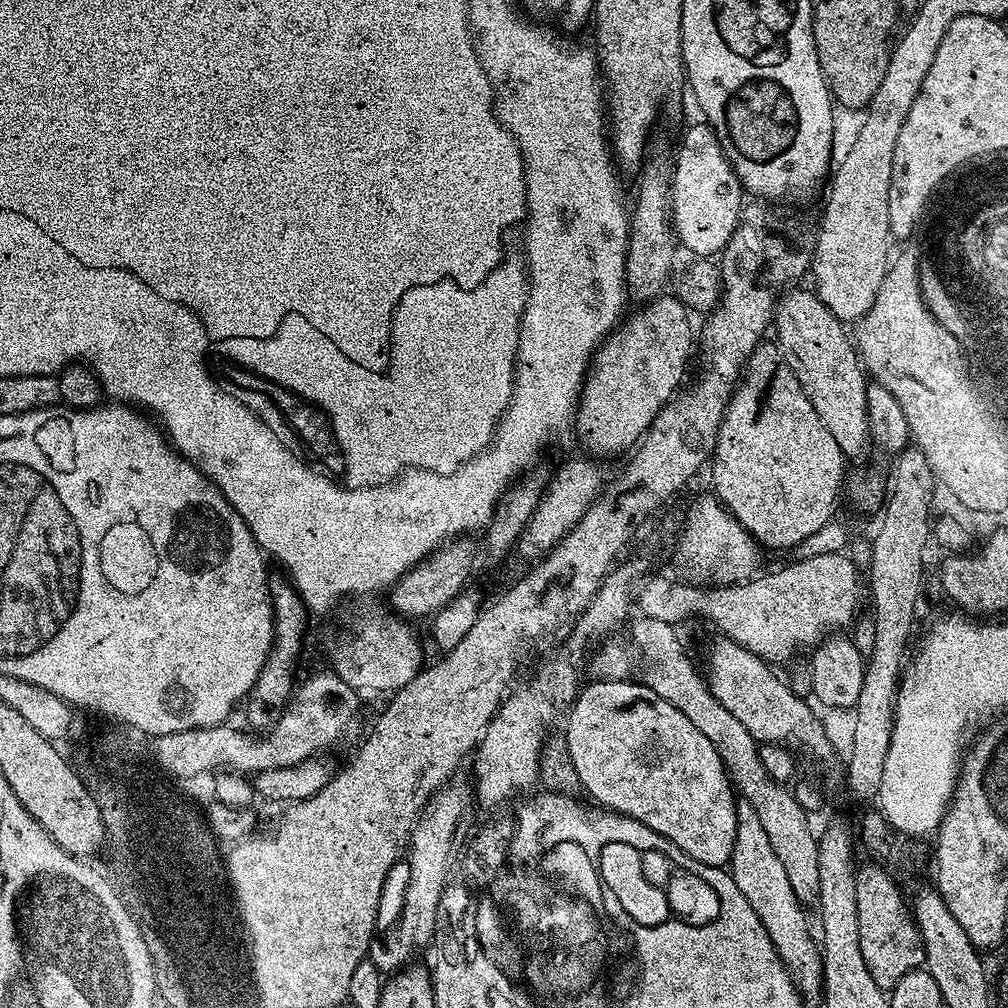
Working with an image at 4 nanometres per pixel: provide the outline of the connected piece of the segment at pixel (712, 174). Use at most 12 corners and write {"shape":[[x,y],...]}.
{"shape":[[712,127],[674,152],[670,211],[693,257],[723,252],[746,193]]}

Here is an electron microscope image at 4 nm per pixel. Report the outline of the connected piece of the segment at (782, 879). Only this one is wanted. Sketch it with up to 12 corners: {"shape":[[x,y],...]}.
{"shape":[[736,804],[728,871],[801,997],[824,964],[758,813]]}

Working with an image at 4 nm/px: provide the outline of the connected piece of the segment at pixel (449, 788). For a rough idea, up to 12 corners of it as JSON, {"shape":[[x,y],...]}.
{"shape":[[450,779],[412,828],[400,920],[381,973],[433,943],[444,869],[473,827],[474,788]]}

